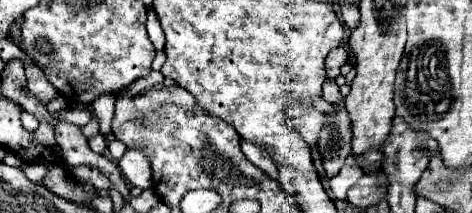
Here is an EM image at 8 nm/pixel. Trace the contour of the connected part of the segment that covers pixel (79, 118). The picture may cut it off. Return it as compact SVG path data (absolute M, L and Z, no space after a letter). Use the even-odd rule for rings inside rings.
M64 108L64 110L58 110L56 114L64 122L72 122L72 124L78 124L78 126L88 124L88 120L90 120L90 114L86 110L80 110L80 108Z

